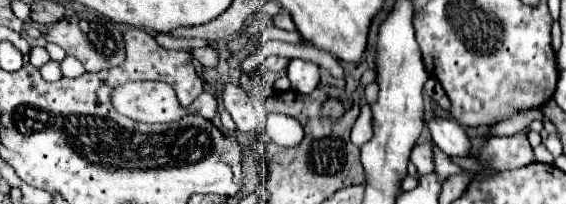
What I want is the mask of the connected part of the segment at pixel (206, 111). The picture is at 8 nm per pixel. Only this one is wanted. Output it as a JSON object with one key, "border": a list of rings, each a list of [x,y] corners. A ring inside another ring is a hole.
{"border":[[[201,92],[191,104],[189,104],[189,112],[191,114],[199,114],[205,120],[213,120],[213,116],[217,114],[217,100],[213,94],[209,92]]]}

